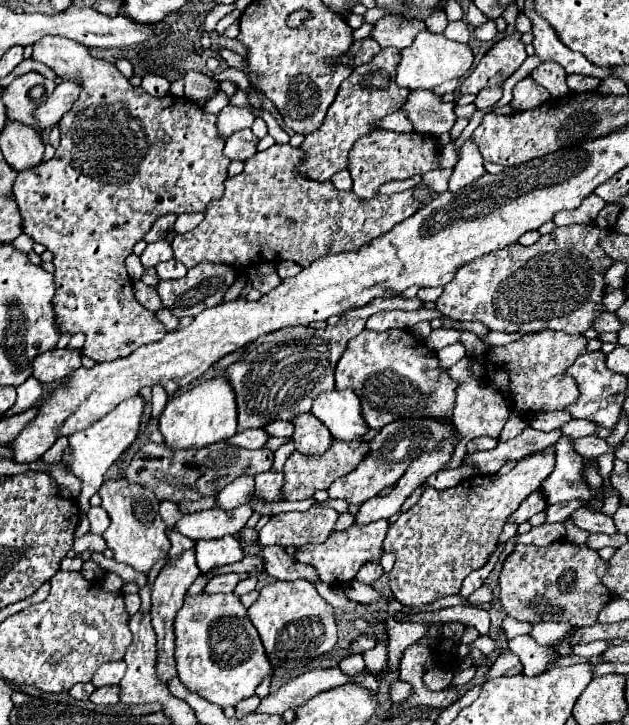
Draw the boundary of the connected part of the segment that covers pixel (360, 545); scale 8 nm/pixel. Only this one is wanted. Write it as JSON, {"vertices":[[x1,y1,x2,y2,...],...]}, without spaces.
{"vertices":[[377,520,377,522,361,526,361,528,349,526,343,532,333,532,323,544,309,544,309,546,297,548,297,554,293,560,313,566,319,574,319,580,325,584,345,584,357,576,359,568,365,562,381,558,381,554,383,554,381,544,383,544,387,528,389,528,387,520]]}

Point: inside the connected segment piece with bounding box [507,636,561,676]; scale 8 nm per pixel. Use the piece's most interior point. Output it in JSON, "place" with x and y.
{"place":[535,659]}

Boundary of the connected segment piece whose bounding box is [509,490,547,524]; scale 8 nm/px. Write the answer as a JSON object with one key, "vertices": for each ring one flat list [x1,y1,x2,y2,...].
{"vertices":[[535,490,535,492,531,492,531,494,521,502,521,506,517,508,517,512,509,518,509,522,515,522,515,524,527,522,533,514,543,512,545,508,547,508,547,500,545,500,545,496,541,494,541,490]]}

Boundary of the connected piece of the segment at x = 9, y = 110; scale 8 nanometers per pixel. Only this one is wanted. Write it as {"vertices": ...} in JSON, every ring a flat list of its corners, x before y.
{"vertices":[[27,72,19,78,15,78,9,86,3,88,3,104,5,104,5,116,7,120,17,120,17,122,27,122,33,120,31,112,35,108,35,100,29,96,35,86,43,86,43,102,53,94,55,82,43,78,39,72]]}

